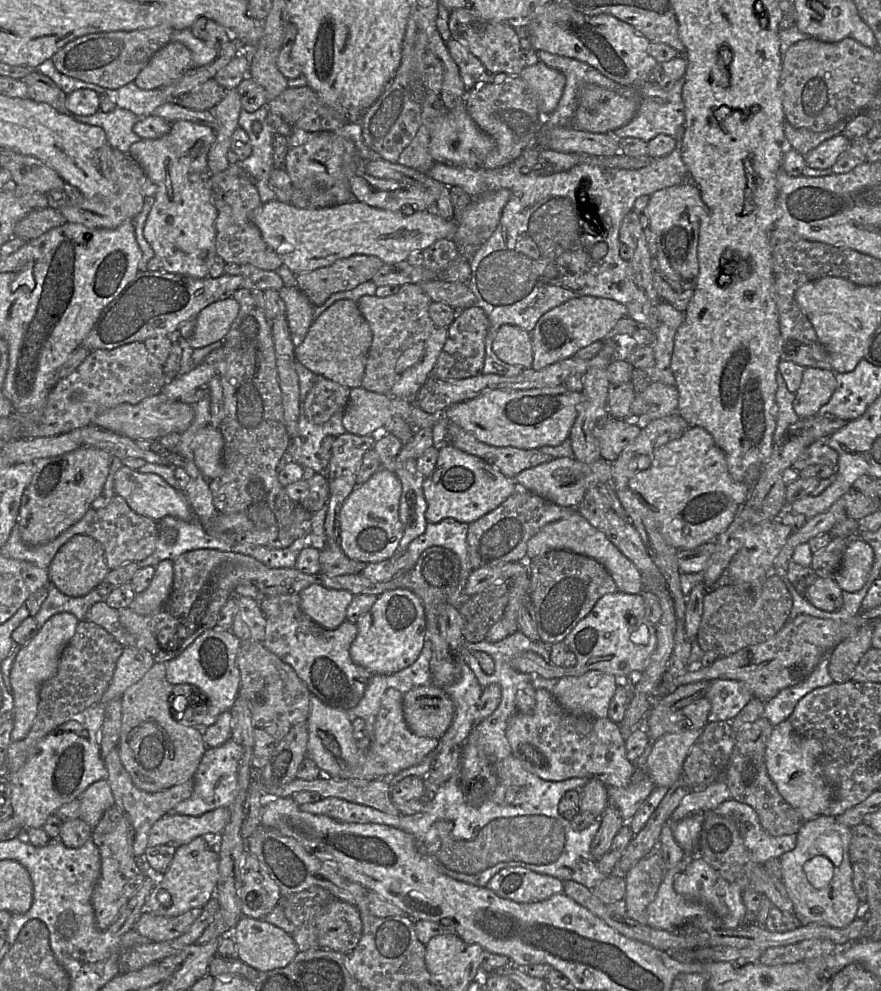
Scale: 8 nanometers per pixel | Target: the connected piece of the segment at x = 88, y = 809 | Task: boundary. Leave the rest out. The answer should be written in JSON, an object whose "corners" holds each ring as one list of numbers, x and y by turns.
{"corners":[[107,780,91,784,78,798,80,818,91,828,97,826,104,813,115,806,114,796]]}

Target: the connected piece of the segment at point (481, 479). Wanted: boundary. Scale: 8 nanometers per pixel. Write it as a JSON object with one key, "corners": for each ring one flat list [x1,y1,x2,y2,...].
{"corners":[[444,442,439,446,435,468,423,483,427,501,426,519,438,523,453,518,470,524,498,508,514,491,514,479,504,476,483,459,470,455]]}

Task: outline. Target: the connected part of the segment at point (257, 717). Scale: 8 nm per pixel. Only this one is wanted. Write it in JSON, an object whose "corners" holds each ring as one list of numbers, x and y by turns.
{"corners":[[254,640,241,641,237,665,241,675,239,694,249,703,255,728,264,728,279,718,286,718,291,725,307,722,310,691,292,666]]}

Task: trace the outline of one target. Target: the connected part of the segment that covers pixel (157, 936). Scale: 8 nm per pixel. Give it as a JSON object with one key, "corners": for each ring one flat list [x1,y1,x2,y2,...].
{"corners":[[203,907,193,908,174,917,144,912,135,923,134,929,151,941,169,941,186,933,202,912]]}

